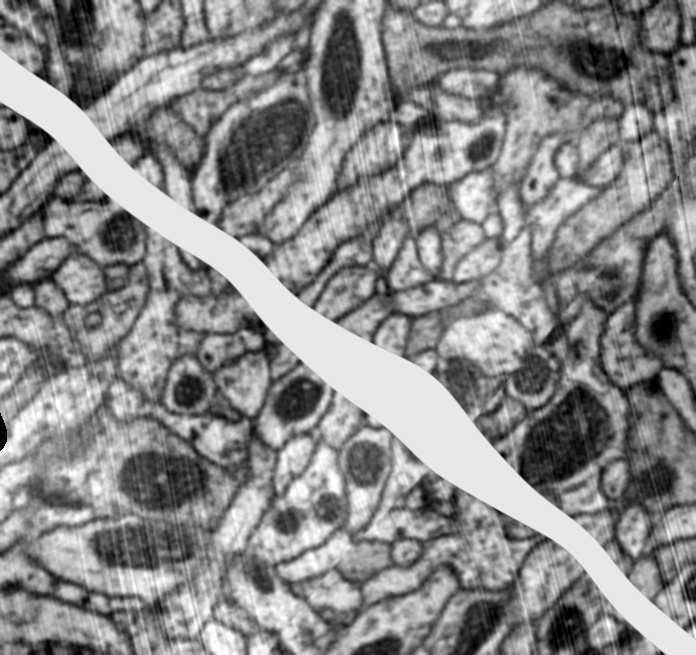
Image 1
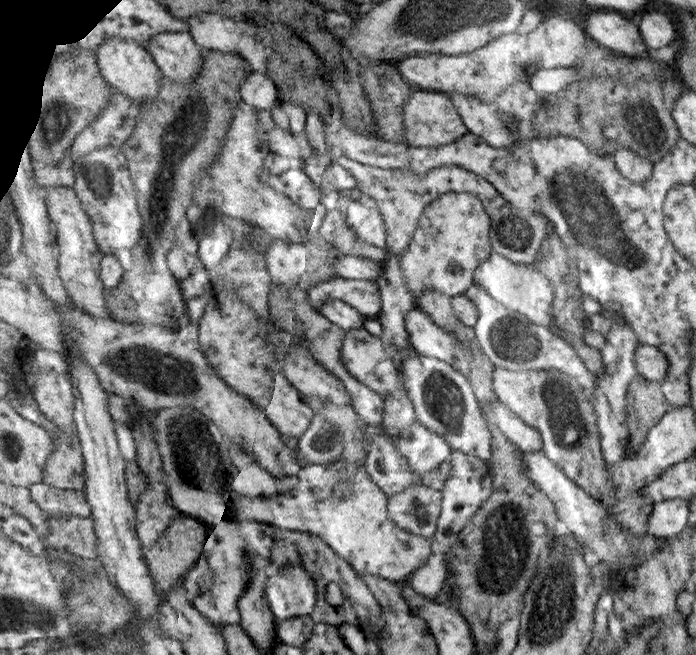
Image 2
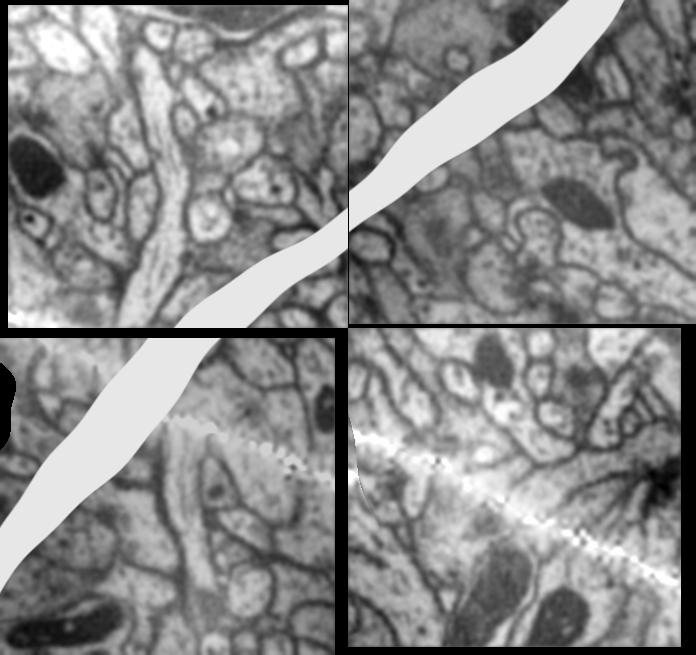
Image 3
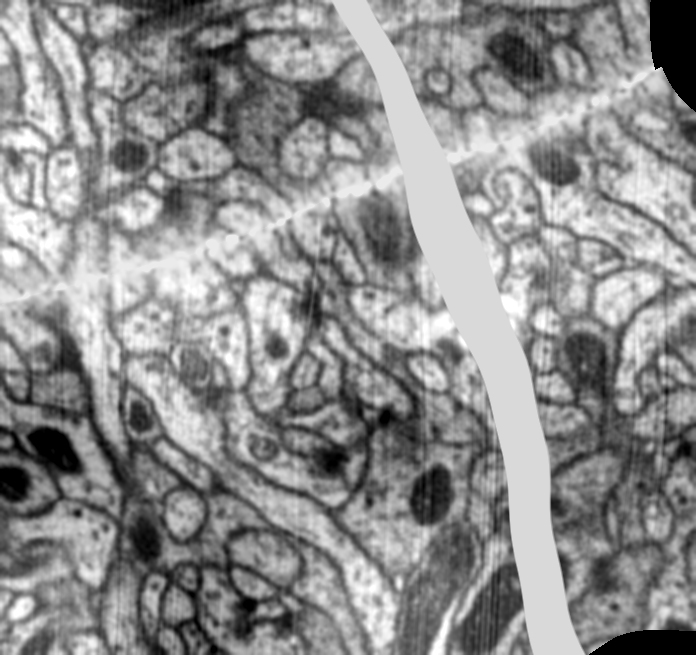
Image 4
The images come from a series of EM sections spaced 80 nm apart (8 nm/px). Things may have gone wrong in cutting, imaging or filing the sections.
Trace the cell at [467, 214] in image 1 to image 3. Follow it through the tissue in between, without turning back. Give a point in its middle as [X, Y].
[208, 220]

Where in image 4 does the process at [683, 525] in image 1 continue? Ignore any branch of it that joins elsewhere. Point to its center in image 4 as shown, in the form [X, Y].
[570, 65]

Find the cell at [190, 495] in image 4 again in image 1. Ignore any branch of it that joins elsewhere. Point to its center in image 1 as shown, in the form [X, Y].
[81, 282]

